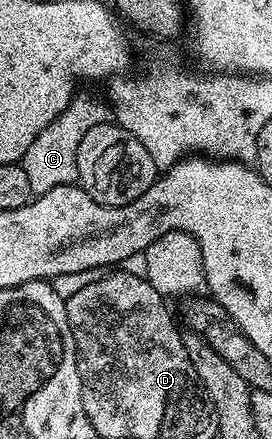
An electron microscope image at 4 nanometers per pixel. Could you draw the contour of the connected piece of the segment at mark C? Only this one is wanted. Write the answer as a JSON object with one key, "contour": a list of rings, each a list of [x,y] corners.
{"contour":[[[75,94],[74,99],[28,145],[24,157],[20,160],[24,173],[28,173],[28,185],[35,196],[48,193],[48,189],[68,187],[78,183],[78,150],[80,141],[84,141],[84,133],[101,123],[111,122],[112,108],[109,102],[93,99],[90,95]]]}

